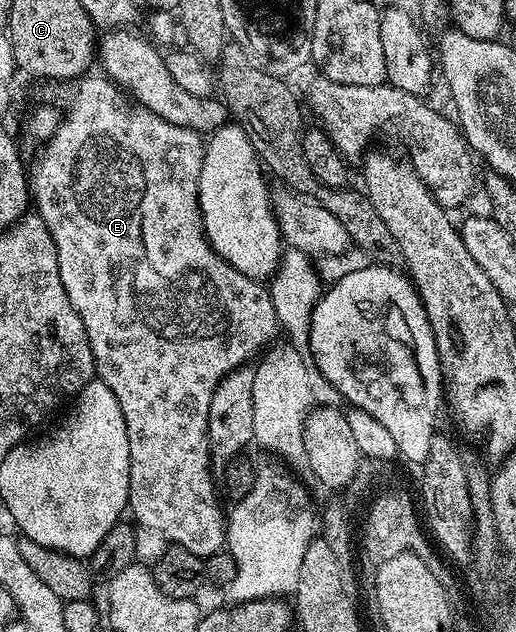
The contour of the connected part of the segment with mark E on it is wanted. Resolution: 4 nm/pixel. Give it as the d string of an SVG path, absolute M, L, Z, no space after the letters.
M83 76L77 79L78 91L70 102L70 111L61 115L56 132L50 141L41 147L42 155L39 156L34 170L32 166L29 171L28 186L32 191L33 205L34 202L38 205L35 206L36 213L44 220L52 240L55 241L60 282L68 292L68 300L71 301L72 308L82 317L84 328L87 330L88 344L92 348L97 377L104 384L108 384L108 388L112 388L116 400L120 400L120 412L124 412L130 453L129 513L131 515L134 513L133 521L138 526L157 528L159 532L164 532L167 543L188 548L188 552L205 560L225 547L227 519L224 506L222 510L221 504L218 503L220 490L216 485L216 474L213 474L215 471L210 460L208 404L212 404L212 392L216 392L216 384L223 376L231 374L234 367L247 365L251 360L257 359L275 341L273 338L280 334L278 318L270 299L269 289L259 279L244 276L244 272L229 266L211 248L210 241L206 238L198 203L204 149L203 135L196 133L195 130L172 124L160 116L151 114L145 108L126 106L125 100L118 95L121 94L119 87L115 86L109 78L90 77Z

